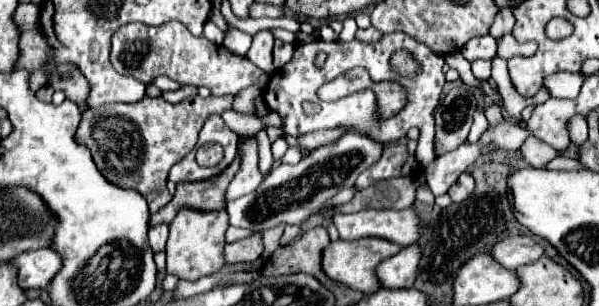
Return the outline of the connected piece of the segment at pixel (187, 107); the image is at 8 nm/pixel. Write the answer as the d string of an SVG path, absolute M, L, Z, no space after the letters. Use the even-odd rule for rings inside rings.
M195 95L177 105L167 103L163 97L143 97L137 103L109 103L87 109L83 113L81 125L77 129L77 143L89 147L97 169L115 185L123 189L137 189L147 201L149 211L157 213L171 201L167 191L167 173L171 165L181 161L197 143L197 133L201 131L203 121L211 115L221 115L231 109L233 97L215 97L207 99ZM95 125L95 139L93 139Z

